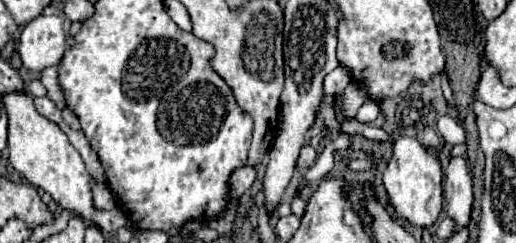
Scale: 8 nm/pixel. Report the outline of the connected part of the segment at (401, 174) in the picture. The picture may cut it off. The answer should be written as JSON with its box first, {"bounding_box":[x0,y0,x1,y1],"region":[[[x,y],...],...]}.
{"bounding_box":[383,136,443,226],"region":[[[401,136],[393,142],[393,156],[383,172],[383,186],[389,194],[399,218],[409,220],[415,226],[431,226],[443,208],[443,168],[437,154],[419,144],[417,138]]]}

